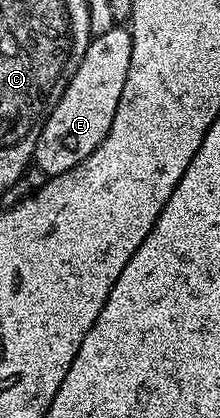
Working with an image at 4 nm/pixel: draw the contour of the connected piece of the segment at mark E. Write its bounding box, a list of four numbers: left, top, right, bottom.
[32,26,132,177]

